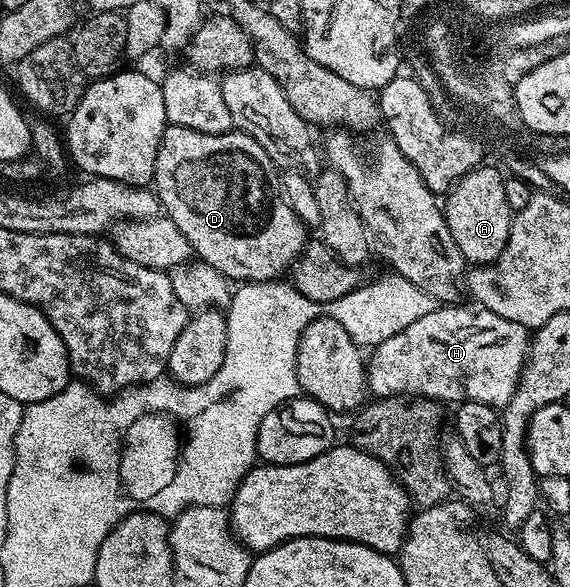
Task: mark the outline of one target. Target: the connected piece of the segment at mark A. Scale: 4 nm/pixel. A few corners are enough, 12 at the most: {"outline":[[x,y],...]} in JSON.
{"outline":[[483,164],[445,195],[446,223],[467,263],[508,244],[504,174]]}

